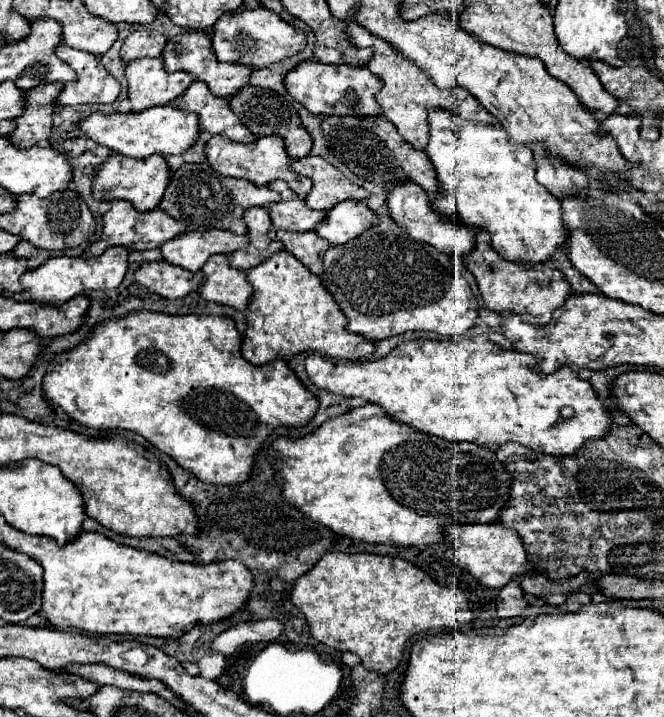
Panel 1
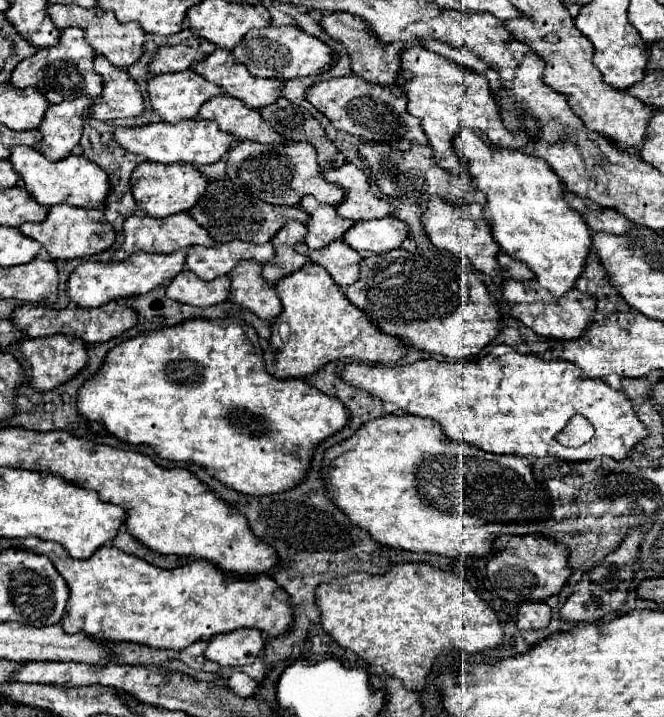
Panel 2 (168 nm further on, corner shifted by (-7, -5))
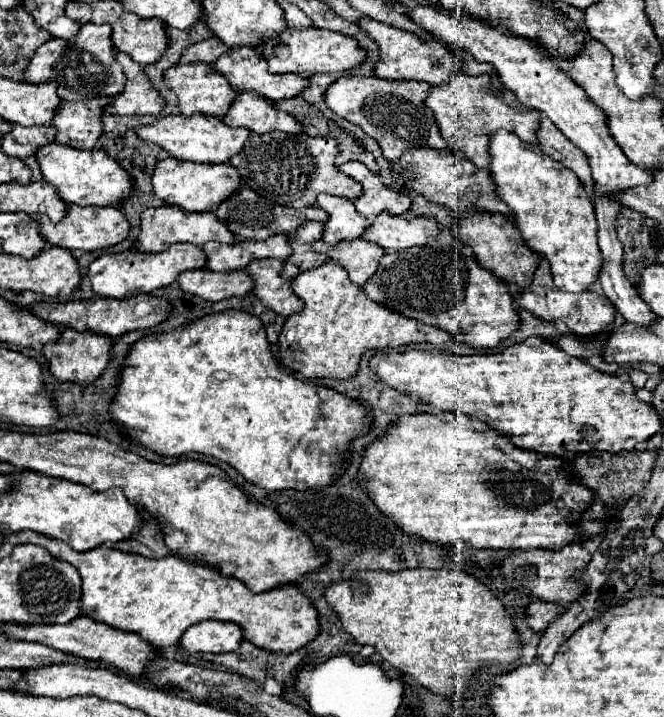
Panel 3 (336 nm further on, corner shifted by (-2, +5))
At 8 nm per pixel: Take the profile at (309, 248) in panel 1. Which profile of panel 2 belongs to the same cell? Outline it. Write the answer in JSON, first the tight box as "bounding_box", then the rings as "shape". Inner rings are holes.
{"bounding_box":[295,241,361,289],"shape":[[[333,241],[331,245],[319,249],[319,251],[309,251],[301,243],[295,245],[295,249],[305,253],[307,257],[311,257],[313,263],[325,267],[327,273],[333,277],[333,281],[337,281],[337,285],[341,289],[345,289],[347,285],[355,283],[357,277],[359,277],[361,255],[355,249],[351,249],[347,243],[343,243],[343,241]]]}

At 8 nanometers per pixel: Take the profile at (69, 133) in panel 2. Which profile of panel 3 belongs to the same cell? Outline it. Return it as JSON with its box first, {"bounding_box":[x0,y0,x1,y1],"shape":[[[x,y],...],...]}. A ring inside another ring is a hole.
{"bounding_box":[54,97,110,149],"shape":[[[110,97],[84,99],[76,103],[64,101],[54,115],[54,125],[58,129],[56,143],[76,149],[94,149],[102,135],[104,107],[110,103]]]}

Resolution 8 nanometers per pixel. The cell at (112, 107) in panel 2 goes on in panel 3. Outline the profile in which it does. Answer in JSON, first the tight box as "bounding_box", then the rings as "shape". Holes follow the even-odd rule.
{"bounding_box":[104,53,166,115],"shape":[[[118,53],[118,61],[122,63],[128,77],[126,87],[104,111],[112,115],[160,115],[166,101],[150,83],[148,75],[144,73],[144,67],[132,61],[126,53]]]}

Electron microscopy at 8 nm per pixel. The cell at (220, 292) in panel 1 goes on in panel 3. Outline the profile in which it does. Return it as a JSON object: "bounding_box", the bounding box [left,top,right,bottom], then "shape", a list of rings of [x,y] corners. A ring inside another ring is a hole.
{"bounding_box":[244,259,302,317],"shape":[[[254,259],[244,271],[256,281],[254,293],[262,299],[264,305],[282,317],[290,317],[302,311],[302,299],[294,297],[290,291],[292,283],[282,279],[282,265],[284,259]]]}

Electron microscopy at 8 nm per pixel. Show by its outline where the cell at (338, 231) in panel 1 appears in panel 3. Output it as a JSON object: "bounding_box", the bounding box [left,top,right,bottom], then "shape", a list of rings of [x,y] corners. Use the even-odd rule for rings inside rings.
{"bounding_box":[364,213,442,251],"shape":[[[412,213],[394,217],[394,215],[378,215],[374,223],[366,229],[364,239],[370,243],[378,243],[384,251],[402,251],[408,247],[422,247],[428,239],[436,237],[442,227],[434,219],[416,217]]]}

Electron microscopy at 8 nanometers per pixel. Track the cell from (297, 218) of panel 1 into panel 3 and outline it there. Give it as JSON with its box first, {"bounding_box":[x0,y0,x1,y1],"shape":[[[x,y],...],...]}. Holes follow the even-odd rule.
{"bounding_box":[318,193,370,245],"shape":[[[326,193],[318,195],[318,207],[322,207],[330,217],[324,225],[324,243],[336,245],[340,241],[354,241],[364,235],[370,221],[358,215],[354,203],[346,197],[330,197]]]}

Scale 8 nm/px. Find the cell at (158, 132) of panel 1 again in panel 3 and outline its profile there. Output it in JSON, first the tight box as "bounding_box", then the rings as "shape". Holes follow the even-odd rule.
{"bounding_box":[138,115,250,163],"shape":[[[168,115],[160,117],[160,121],[138,127],[138,135],[144,141],[152,141],[160,145],[170,157],[184,159],[184,161],[194,161],[194,163],[228,163],[234,155],[238,155],[244,149],[244,143],[250,137],[250,129],[242,127],[228,127],[222,119],[218,117],[206,117],[206,115]]]}

